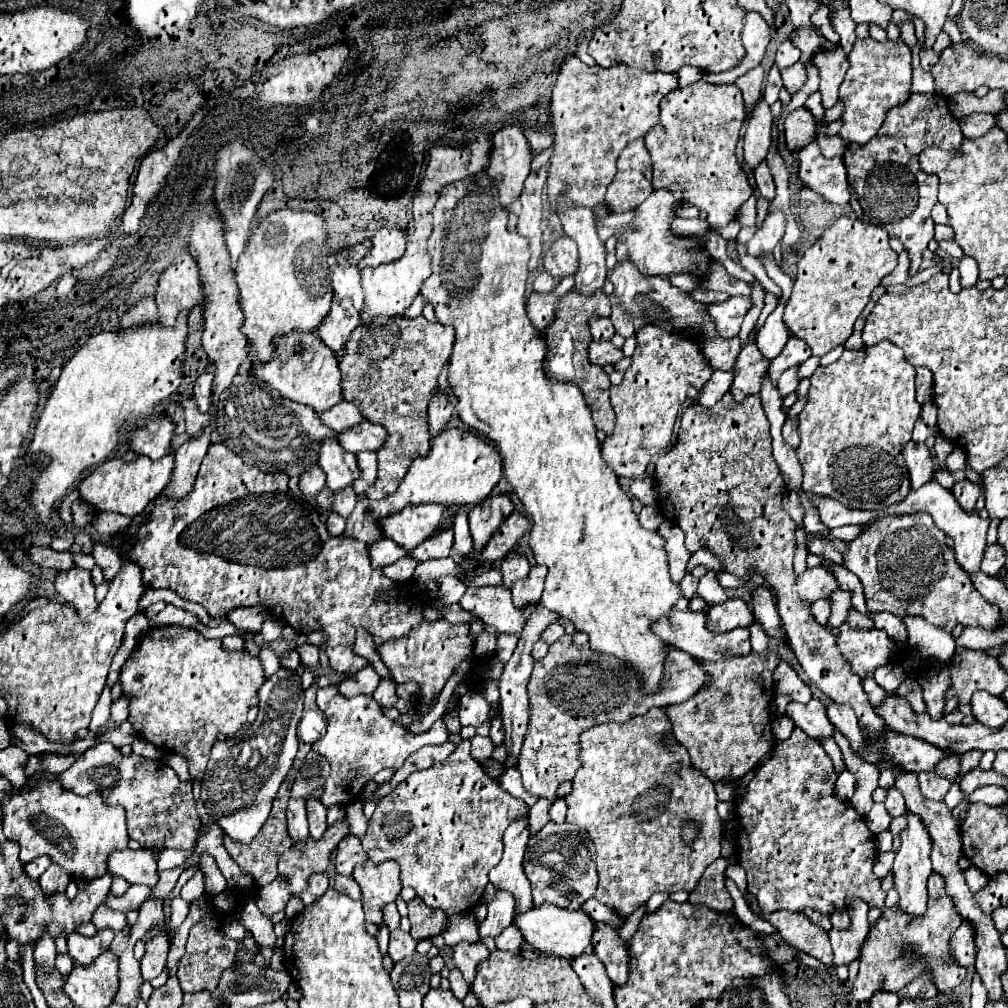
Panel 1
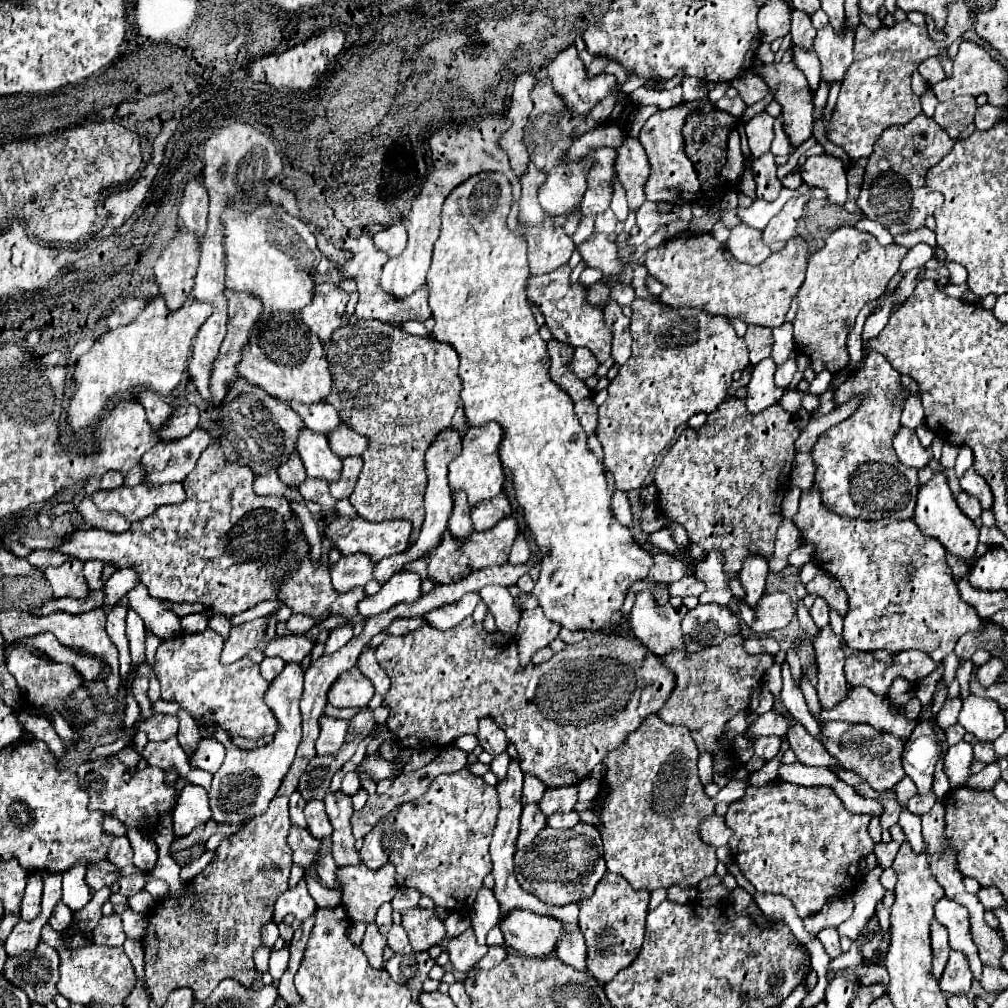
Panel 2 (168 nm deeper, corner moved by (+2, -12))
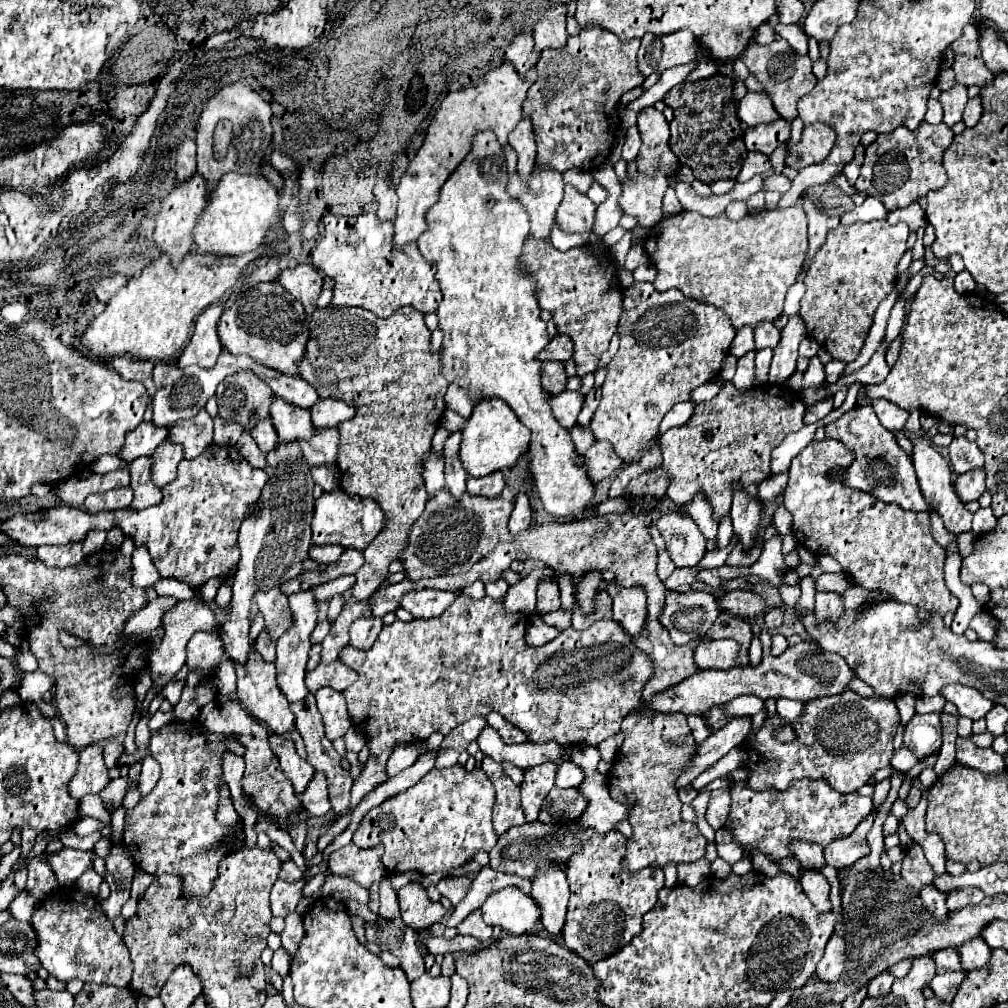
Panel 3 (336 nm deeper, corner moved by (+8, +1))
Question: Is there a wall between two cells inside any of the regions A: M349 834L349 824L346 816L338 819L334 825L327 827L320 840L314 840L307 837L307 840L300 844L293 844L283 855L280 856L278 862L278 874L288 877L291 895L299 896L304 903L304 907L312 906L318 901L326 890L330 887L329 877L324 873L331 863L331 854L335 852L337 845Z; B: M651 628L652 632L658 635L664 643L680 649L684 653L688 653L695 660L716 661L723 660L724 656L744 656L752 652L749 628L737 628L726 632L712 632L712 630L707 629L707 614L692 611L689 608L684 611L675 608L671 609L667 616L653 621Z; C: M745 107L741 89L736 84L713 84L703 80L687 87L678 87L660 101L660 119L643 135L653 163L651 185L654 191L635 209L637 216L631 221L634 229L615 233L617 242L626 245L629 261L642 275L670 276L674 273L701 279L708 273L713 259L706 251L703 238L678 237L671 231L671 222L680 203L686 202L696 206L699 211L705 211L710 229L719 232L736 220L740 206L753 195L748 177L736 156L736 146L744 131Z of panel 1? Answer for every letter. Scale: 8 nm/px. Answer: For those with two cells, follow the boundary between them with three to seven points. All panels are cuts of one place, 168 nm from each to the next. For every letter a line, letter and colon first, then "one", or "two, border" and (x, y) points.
A: two, border (323, 873), (312, 874), (306, 880), (306, 886), (297, 894)
B: one
C: two, border (654, 190), (664, 188), (670, 191), (679, 203)

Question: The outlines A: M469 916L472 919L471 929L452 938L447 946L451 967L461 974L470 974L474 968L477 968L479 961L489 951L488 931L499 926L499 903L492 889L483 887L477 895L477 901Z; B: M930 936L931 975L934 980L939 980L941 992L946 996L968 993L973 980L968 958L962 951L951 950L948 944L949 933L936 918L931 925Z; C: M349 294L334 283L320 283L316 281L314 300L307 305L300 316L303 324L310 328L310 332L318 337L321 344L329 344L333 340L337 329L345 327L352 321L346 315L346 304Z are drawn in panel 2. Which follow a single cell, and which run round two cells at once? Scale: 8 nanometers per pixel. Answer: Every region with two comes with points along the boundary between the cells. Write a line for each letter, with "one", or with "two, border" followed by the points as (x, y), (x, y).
A: two, border (470, 929), (473, 931), (475, 940), (479, 944), (486, 945)
B: two, border (951, 950), (948, 953), (947, 961), (939, 980)
C: one

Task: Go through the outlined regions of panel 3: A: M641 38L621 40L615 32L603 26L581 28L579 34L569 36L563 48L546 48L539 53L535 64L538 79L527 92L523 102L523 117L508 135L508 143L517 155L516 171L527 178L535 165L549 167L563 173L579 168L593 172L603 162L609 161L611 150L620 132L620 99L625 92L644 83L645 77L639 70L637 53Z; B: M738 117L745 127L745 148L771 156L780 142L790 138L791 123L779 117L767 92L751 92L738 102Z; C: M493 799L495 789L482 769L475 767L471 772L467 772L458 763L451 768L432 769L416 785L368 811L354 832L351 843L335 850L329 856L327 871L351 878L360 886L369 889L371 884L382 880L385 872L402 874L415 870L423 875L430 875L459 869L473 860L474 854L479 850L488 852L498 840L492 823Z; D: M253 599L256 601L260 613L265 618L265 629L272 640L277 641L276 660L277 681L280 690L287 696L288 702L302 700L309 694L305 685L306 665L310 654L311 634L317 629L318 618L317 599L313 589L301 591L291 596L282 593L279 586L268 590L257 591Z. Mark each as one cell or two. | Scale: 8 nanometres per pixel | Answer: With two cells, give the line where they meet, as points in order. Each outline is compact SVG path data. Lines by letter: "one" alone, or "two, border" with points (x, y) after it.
A: two, border (523, 117), (528, 117), (532, 123), (535, 164)
B: two, border (779, 117), (762, 122), (745, 127)
C: two, border (351, 843), (358, 847), (379, 844), (383, 850), (380, 856), (381, 863), (387, 871)
D: two, border (289, 596), (287, 599), (290, 623), (277, 641)

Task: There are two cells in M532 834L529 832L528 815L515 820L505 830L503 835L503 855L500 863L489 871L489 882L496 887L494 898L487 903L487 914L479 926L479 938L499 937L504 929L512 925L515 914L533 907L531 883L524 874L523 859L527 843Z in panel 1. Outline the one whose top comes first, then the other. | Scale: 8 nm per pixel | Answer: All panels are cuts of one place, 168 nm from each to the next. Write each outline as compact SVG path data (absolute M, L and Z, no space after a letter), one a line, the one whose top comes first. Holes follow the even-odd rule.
M528 815L508 825L503 835L501 861L489 871L489 882L497 889L509 891L516 900L515 914L533 907L531 883L523 869L524 852L531 836Z
M497 889L494 898L487 903L487 914L479 926L479 938L499 937L504 929L512 925L515 916L516 900L509 891Z

